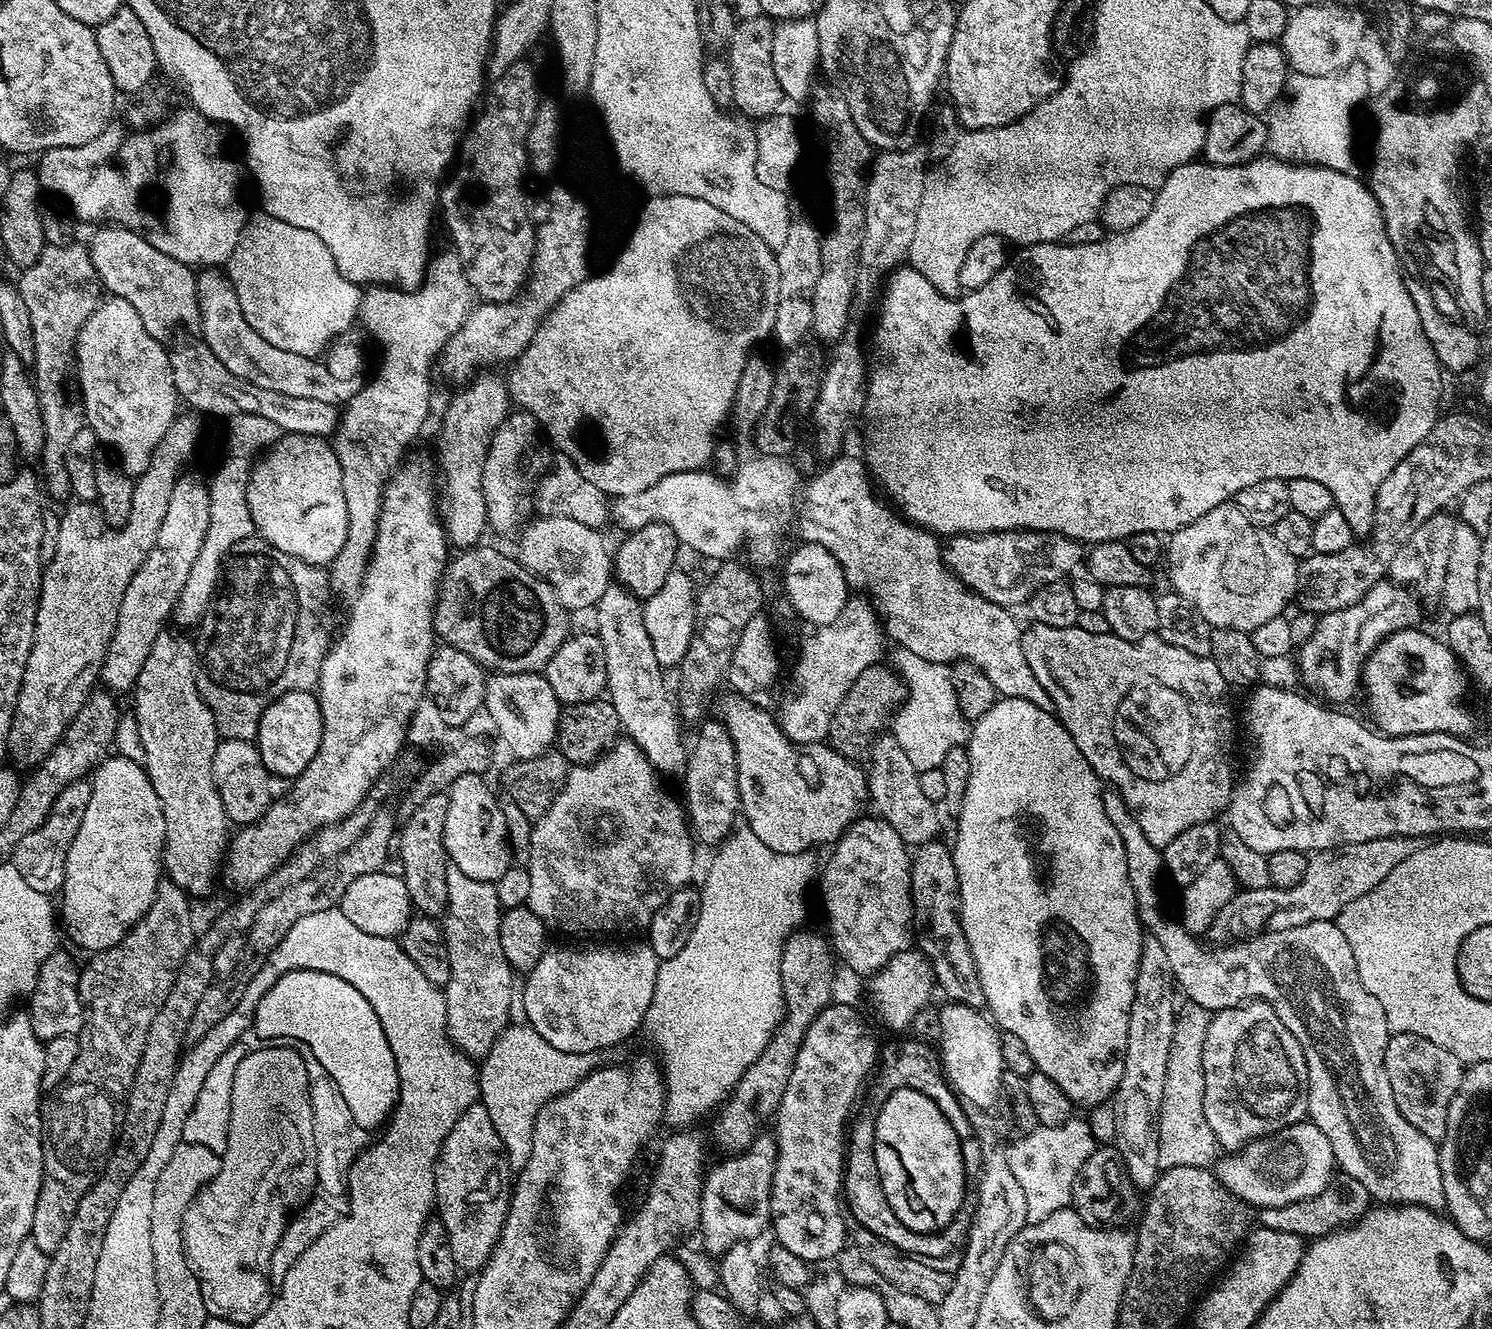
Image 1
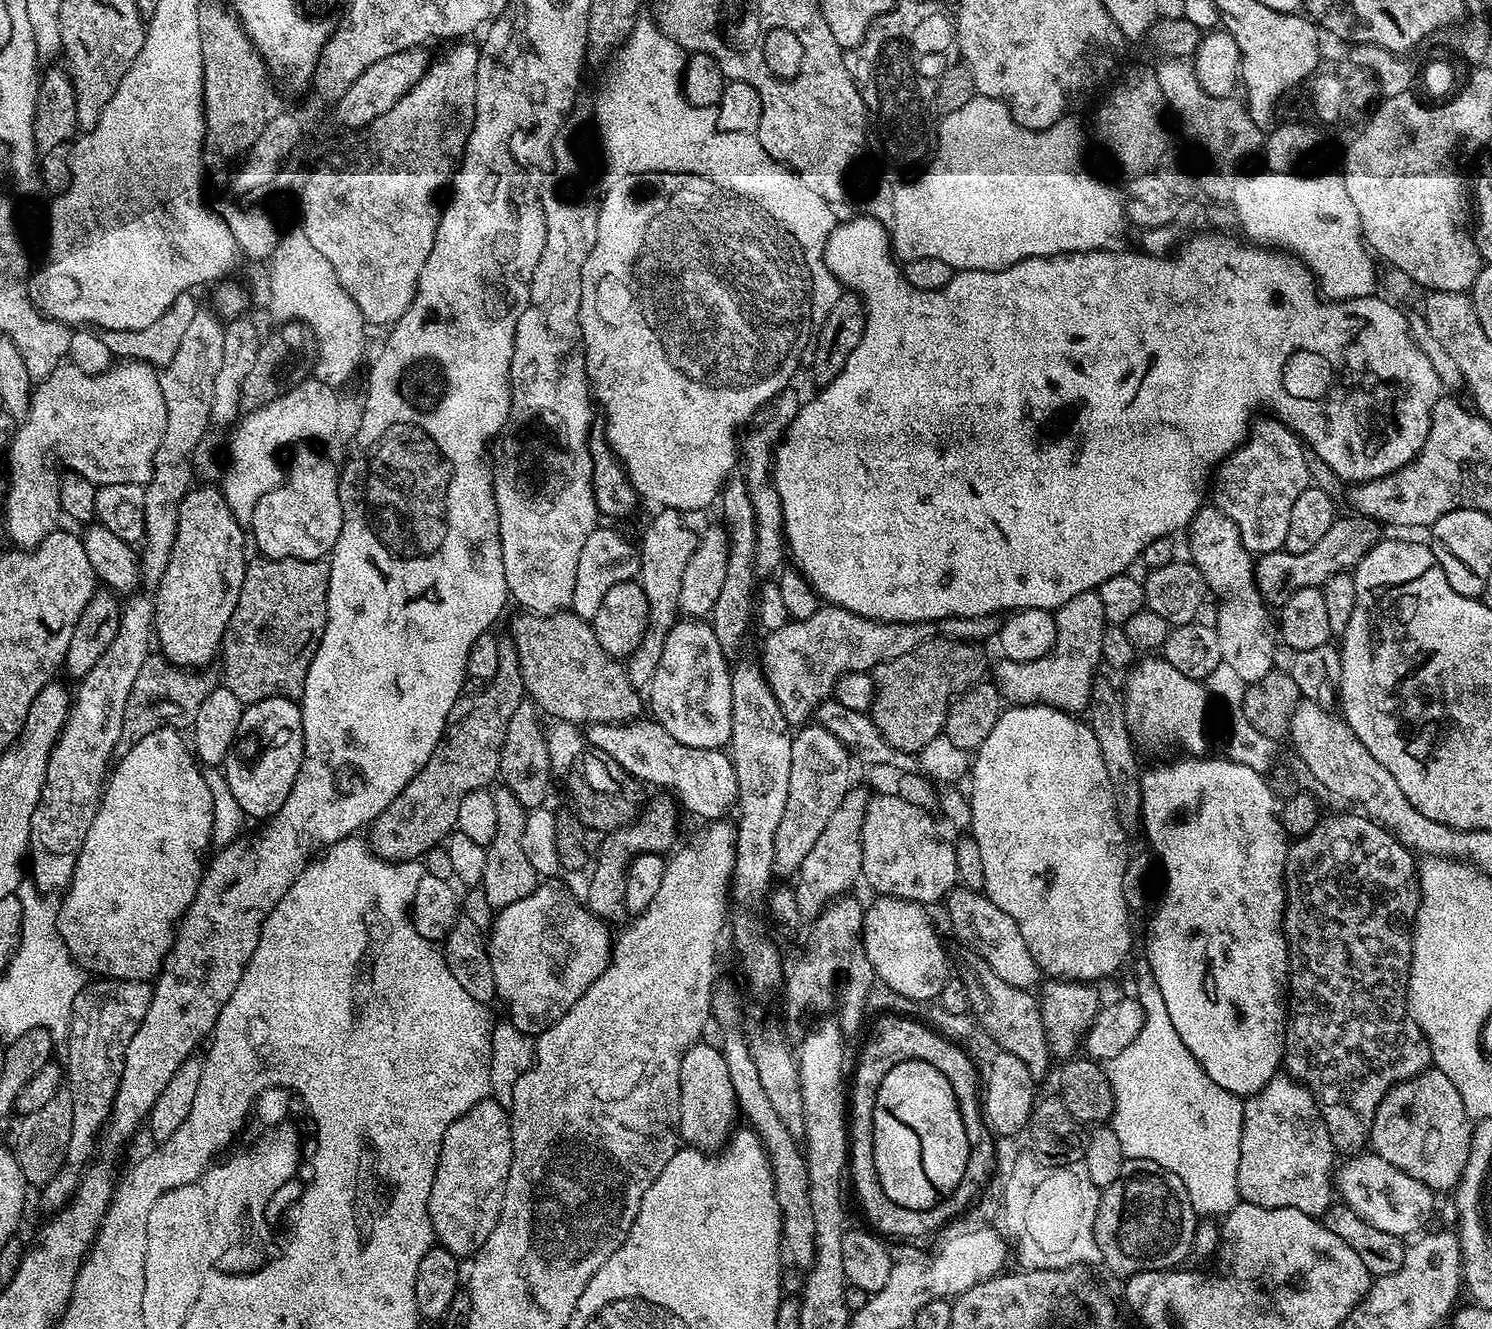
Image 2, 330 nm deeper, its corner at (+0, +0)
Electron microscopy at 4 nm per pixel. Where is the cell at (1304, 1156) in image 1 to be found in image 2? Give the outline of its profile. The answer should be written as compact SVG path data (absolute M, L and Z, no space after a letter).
M1371 1150L1349 1155L1345 1160L1348 1161L1341 1168L1339 1165L1335 1169L1334 1188L1339 1199L1348 1204L1354 1214L1370 1222L1370 1226L1401 1238L1411 1237L1421 1231L1419 1228L1427 1222L1432 1212L1434 1193L1431 1188L1418 1182L1418 1178L1410 1178L1410 1174L1398 1170L1398 1166L1390 1166L1386 1158L1377 1156Z

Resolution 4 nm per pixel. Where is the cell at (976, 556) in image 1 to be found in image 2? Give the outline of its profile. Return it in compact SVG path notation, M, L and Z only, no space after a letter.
M822 606L810 614L810 618L792 620L778 630L768 632L764 640L764 653L759 654L758 660L789 725L800 726L815 713L823 700L835 693L836 683L842 674L871 673L882 662L910 654L910 650L914 650L923 640L933 639L937 632L949 640L985 642L999 633L1000 626L1001 621L996 616L955 616L939 621L940 629L936 629L937 625L932 622L903 624L871 620L845 608Z

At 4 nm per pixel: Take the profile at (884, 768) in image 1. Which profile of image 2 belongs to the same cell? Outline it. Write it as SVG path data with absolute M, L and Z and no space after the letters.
M957 886L948 893L947 904L948 916L952 919L953 926L960 931L961 938L973 944L975 954L986 961L998 974L998 978L1010 982L1010 986L1029 990L1035 989L1041 983L1041 970L1026 946L1026 938L1022 938L1022 930L1018 930L1014 918L998 910L998 906L994 906L994 902L990 902L990 898L983 891Z

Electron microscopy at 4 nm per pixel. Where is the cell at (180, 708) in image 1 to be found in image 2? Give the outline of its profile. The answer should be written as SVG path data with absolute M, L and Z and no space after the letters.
M200 487L204 488L189 488L182 502L172 553L154 592L154 636L164 659L177 666L206 666L212 655L221 651L230 614L242 594L246 567L245 529L234 518L219 487Z

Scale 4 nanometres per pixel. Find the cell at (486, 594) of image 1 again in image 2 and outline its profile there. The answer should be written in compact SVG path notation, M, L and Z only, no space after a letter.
M527 610L512 620L512 640L522 670L524 691L541 713L553 721L564 721L577 726L589 724L622 724L641 715L642 696L631 684L628 669L617 657L606 654L598 643L591 623L571 610L538 616Z

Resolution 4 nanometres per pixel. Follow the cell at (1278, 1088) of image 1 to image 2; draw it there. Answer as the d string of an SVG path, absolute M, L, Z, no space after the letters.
M1277 1074L1272 1077L1260 1092L1244 1100L1244 1121L1242 1122L1242 1142L1238 1158L1238 1190L1243 1203L1257 1204L1267 1208L1292 1208L1300 1204L1300 1210L1307 1216L1323 1217L1328 1208L1324 1200L1316 1200L1316 1204L1304 1204L1304 1192L1316 1184L1316 1176L1320 1176L1320 1184L1328 1181L1324 1172L1334 1172L1334 1147L1326 1122L1320 1116L1320 1107L1316 1104L1310 1089L1304 1087L1288 1074Z

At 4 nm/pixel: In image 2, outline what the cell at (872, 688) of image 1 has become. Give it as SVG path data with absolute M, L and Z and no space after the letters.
M937 635L922 643L910 654L882 662L870 675L876 683L876 696L872 700L872 721L882 730L882 738L903 752L918 754L930 738L944 731L946 714L953 700L961 696L971 684L985 679L988 660L979 643L966 640L949 640Z

